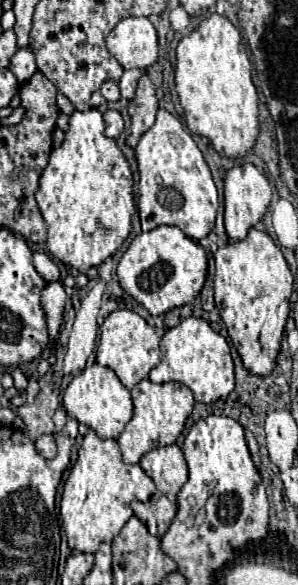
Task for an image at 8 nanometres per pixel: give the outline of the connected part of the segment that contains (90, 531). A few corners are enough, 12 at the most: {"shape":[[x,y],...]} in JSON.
{"shape":[[84,435],[60,499],[68,547],[96,553],[154,481]]}

